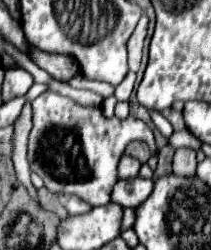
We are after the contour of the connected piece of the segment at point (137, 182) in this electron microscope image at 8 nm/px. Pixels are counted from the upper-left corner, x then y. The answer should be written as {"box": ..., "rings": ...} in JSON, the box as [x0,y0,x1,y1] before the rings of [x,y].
{"box":[112,179,154,207],"rings":[[[119,179],[112,191],[112,201],[118,201],[118,205],[126,207],[138,207],[142,201],[146,201],[152,193],[154,181],[150,179]]]}

